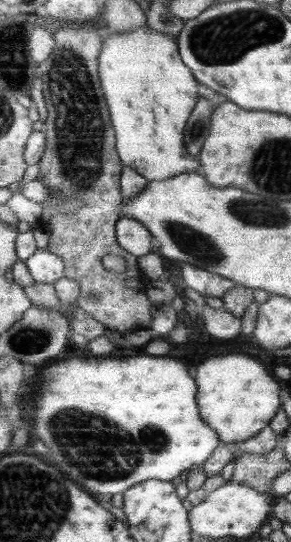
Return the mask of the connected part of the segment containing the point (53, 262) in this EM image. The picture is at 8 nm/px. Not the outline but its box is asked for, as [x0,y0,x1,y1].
[24,249,65,284]

